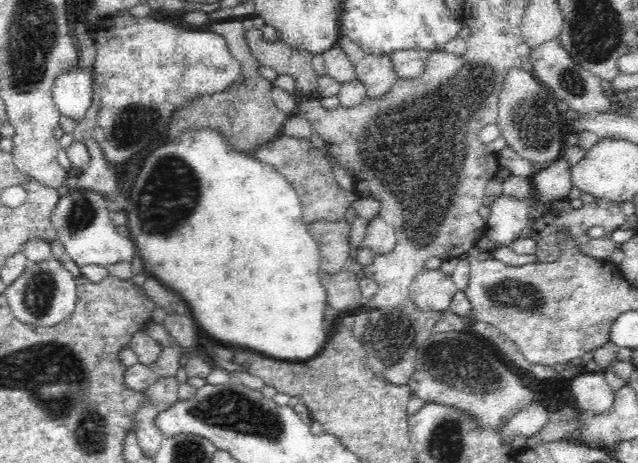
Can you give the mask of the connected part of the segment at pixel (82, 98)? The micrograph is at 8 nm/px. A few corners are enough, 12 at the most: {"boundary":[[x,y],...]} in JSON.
{"boundary":[[79,66],[53,84],[61,116],[81,126],[91,108],[91,72]]}

